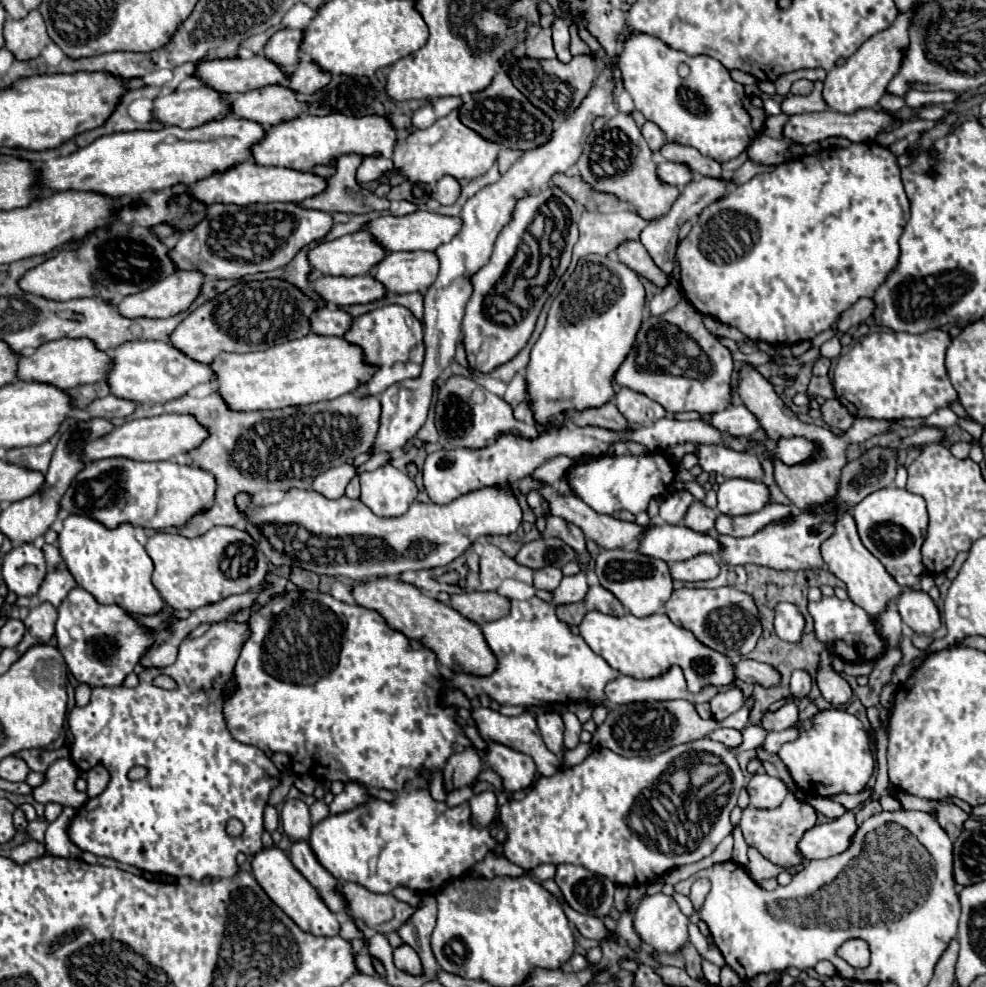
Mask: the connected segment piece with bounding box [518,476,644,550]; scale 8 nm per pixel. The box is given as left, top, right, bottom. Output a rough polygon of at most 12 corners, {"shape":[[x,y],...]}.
{"shape":[[526,476],[522,494],[536,490],[550,514],[578,526],[604,550],[638,540],[642,526],[594,514],[574,494]]}

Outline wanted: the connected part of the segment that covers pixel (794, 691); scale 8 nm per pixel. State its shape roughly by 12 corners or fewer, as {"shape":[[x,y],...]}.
{"shape":[[794,670],[790,680],[790,694],[771,704],[770,712],[782,704],[810,694],[810,674]]}

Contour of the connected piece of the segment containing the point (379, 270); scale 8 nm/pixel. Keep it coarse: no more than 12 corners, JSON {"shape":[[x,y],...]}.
{"shape":[[434,252],[386,254],[370,274],[392,294],[424,292]]}

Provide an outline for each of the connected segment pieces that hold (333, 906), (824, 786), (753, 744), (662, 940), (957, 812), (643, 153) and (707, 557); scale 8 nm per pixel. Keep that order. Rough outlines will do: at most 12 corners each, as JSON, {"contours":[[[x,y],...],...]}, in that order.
{"contours":[[[306,840],[292,842],[290,860],[330,906],[342,902],[330,894],[336,878],[318,862]],[[840,708],[782,746],[804,796],[858,794],[874,774],[870,734]],[[762,724],[744,728],[738,750],[758,750],[768,736]],[[662,892],[640,900],[634,930],[660,954],[688,944],[688,918]],[[956,804],[936,810],[936,820],[954,840],[968,814]],[[632,114],[590,134],[576,166],[646,220],[680,194],[658,182]],[[698,554],[674,562],[674,580],[698,582],[718,576],[718,562],[712,554]]]}

